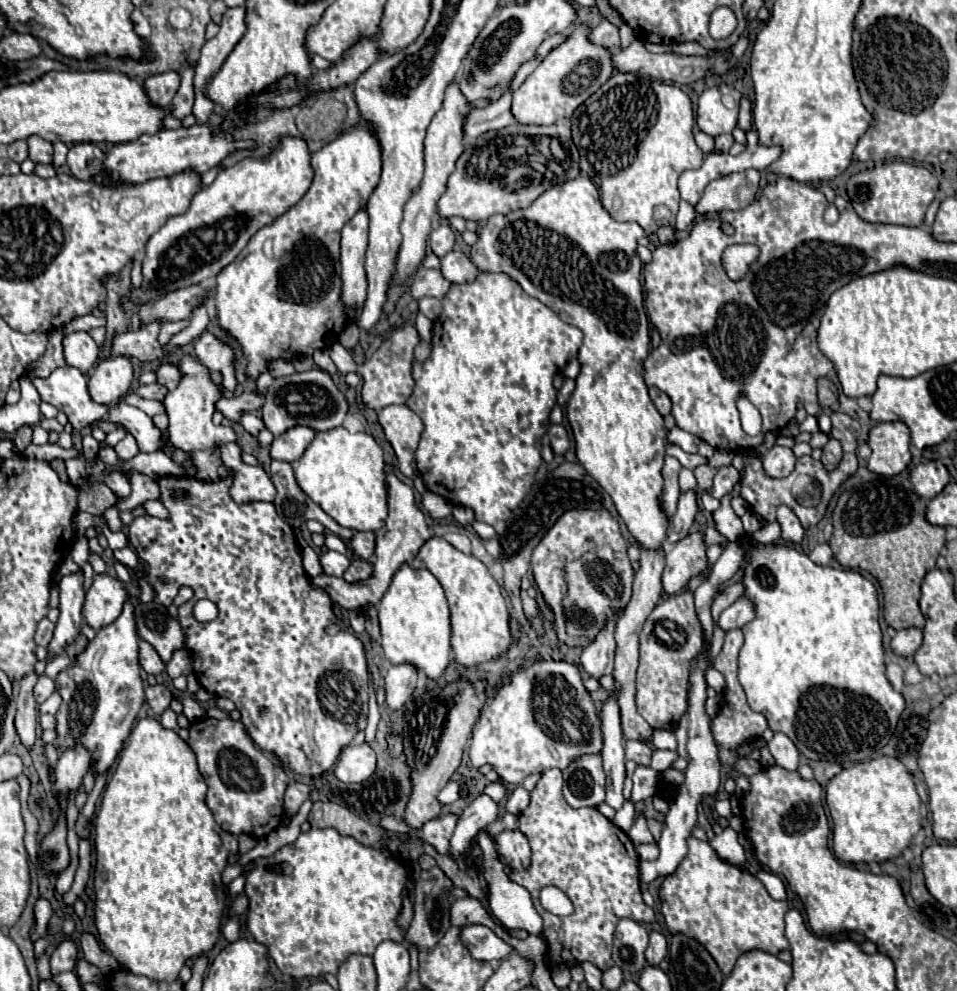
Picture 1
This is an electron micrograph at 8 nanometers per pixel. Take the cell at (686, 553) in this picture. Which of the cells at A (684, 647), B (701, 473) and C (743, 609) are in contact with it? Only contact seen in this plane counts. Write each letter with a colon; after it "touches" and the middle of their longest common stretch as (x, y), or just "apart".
A: touches (694, 577)
B: apart
C: apart

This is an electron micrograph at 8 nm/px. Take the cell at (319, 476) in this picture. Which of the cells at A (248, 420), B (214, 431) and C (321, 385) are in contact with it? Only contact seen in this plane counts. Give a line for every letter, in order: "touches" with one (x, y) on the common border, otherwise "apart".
A: apart
B: apart
C: touches (330, 429)

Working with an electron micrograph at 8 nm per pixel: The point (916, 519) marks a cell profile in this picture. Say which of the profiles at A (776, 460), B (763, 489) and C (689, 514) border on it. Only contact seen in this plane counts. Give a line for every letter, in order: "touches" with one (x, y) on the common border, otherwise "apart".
A: apart
B: touches (852, 474)
C: apart

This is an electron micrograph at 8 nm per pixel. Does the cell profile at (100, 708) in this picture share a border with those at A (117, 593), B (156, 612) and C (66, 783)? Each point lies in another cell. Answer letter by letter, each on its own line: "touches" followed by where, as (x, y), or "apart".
A: touches (116, 617)
B: touches (136, 621)
C: touches (85, 747)

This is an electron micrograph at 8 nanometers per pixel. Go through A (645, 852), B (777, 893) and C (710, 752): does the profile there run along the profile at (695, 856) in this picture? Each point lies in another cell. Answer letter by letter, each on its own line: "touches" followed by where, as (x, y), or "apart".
A: apart
B: touches (768, 891)
C: touches (680, 861)

